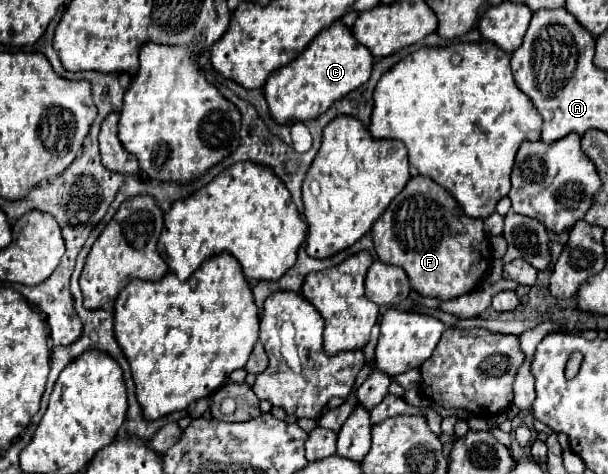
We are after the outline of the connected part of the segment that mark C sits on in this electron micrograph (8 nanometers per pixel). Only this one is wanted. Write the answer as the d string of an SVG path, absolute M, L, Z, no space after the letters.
M336 20L336 24L332 24L328 32L316 36L316 40L312 40L312 44L308 44L308 48L296 60L268 76L268 82L264 84L264 96L272 118L278 124L288 124L320 116L336 100L368 82L372 64L374 58L368 52L368 48L360 46L358 40L352 36L352 30L340 20Z

